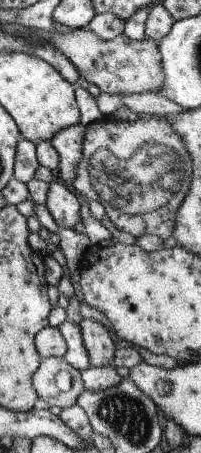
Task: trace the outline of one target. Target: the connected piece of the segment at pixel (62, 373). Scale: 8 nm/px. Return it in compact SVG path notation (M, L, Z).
M63 357L40 358L31 376L32 388L48 408L68 408L83 391L80 372L76 372Z

